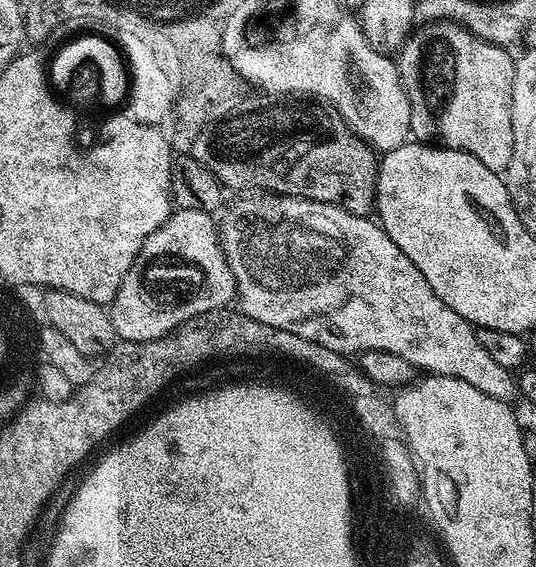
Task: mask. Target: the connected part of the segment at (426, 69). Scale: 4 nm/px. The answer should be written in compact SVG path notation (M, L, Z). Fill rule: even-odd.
M434 19L423 29L415 28L402 46L396 57L396 64L399 73L402 74L402 85L406 88L408 103L410 104L410 131L418 139L434 139L430 137L439 137L441 144L447 149L455 149L461 153L472 155L488 167L488 171L502 175L505 174L508 163L512 163L512 83L514 82L514 63L515 58L509 57L507 50L501 45L493 45L484 39L480 39L477 33L456 21L447 21L445 19Z

